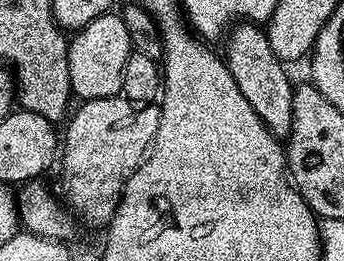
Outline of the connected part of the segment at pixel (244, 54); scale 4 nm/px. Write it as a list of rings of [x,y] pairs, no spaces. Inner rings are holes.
[[[237,21],[230,26],[224,43],[223,58],[229,66],[231,77],[235,77],[235,85],[239,85],[239,93],[247,97],[251,109],[259,113],[259,117],[269,127],[269,132],[278,137],[288,136],[295,83],[294,80],[289,80],[289,75],[285,72],[288,71],[286,64],[275,57],[275,51],[271,49],[264,30],[256,24]]]

